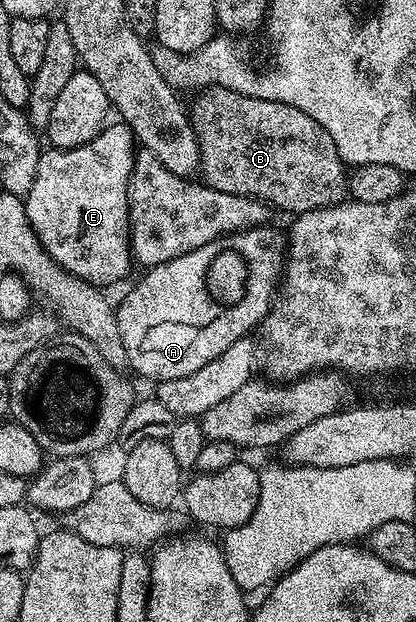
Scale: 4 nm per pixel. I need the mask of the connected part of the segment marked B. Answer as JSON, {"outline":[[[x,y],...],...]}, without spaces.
{"outline":[[[214,84],[203,89],[197,95],[199,98],[195,100],[194,107],[189,107],[190,123],[194,126],[199,144],[201,181],[216,192],[247,194],[249,198],[258,198],[275,211],[287,210],[290,216],[347,201],[348,170],[328,132],[324,132],[324,128],[320,128],[312,116],[300,112],[300,108],[247,94]]]}

